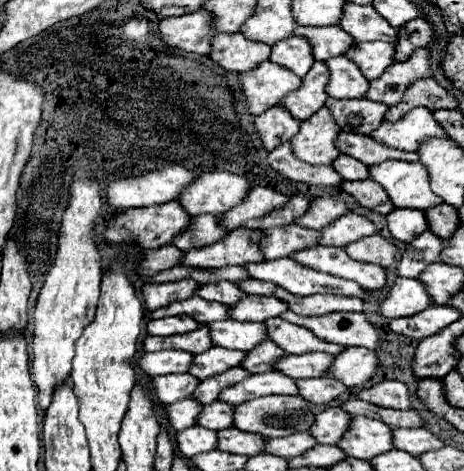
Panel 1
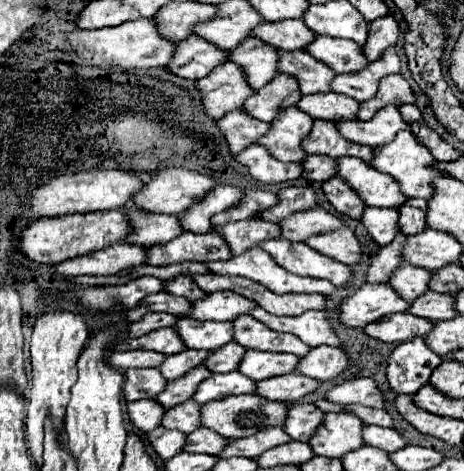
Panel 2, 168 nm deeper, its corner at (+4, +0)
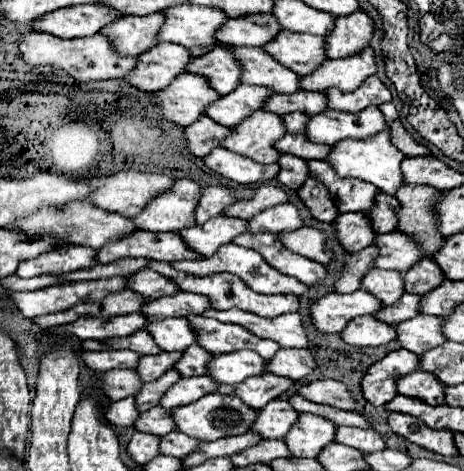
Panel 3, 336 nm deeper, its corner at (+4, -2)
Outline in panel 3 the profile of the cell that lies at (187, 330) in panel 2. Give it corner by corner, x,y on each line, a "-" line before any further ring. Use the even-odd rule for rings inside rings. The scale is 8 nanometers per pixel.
158,319
148,321
144,331
148,331
164,351
184,351
192,343
196,343
196,333
192,331
186,319

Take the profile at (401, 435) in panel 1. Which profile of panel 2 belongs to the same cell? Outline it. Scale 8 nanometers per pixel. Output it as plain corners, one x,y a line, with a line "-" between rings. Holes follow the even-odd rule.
366,425
364,427
364,443
384,449
388,453
394,453
398,449
404,449
408,445
408,441
396,431
396,429
388,429
388,427
378,427
378,425

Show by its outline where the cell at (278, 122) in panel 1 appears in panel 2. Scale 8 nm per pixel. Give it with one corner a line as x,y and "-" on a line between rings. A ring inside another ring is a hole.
242,111
224,115
218,121
218,125
234,155
238,155
240,149
246,149
246,145
256,143
258,137
262,137
262,133
270,131
270,123
254,121
254,117
250,117
250,113
242,113

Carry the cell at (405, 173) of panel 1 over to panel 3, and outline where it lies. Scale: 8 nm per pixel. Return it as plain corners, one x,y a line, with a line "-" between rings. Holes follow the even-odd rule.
308,161
308,171
310,177
326,185
340,213
368,211
374,205
374,197
378,193
374,185
360,179
342,179
334,173
332,165
324,161

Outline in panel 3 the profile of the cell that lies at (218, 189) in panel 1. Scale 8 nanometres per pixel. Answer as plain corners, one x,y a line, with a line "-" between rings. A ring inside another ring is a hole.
118,171
98,181
90,201
94,207
106,207
106,211
118,211
118,215
134,217
154,195
168,191
172,183
174,179
168,175

